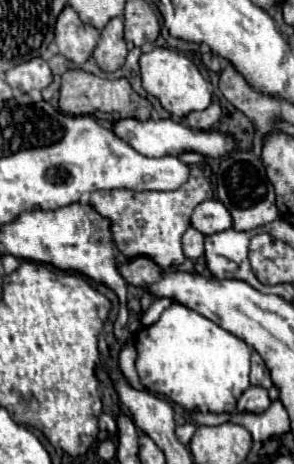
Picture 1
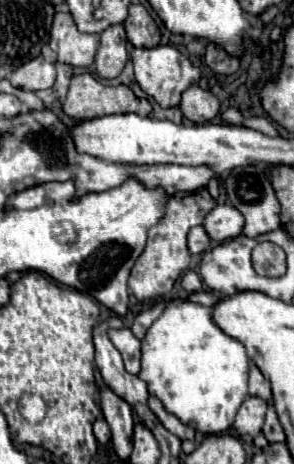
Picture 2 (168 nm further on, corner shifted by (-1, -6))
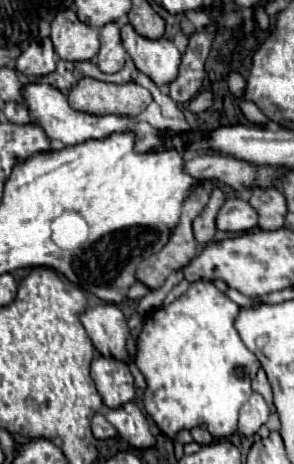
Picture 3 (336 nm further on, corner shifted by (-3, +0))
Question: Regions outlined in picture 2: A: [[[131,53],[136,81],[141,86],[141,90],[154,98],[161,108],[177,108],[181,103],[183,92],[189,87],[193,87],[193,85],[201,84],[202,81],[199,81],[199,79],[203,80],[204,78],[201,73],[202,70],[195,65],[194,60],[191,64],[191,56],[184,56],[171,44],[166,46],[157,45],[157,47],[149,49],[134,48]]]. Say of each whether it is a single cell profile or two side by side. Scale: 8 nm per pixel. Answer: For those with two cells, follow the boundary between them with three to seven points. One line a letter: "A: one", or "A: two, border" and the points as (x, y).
A: one

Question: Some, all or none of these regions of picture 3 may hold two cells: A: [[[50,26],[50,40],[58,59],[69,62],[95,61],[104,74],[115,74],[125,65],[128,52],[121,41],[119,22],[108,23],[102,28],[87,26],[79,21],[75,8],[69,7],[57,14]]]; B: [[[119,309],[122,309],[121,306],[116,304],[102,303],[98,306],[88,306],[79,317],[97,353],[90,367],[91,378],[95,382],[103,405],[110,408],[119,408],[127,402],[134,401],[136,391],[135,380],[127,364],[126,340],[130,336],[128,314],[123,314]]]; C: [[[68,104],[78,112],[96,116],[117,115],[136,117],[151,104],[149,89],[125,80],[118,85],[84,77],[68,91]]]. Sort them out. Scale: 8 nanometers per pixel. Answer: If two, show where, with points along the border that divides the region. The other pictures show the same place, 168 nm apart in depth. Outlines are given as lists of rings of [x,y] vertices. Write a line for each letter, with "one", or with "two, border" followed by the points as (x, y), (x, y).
A: two, border (100, 28), (98, 34), (99, 48), (95, 60)
B: two, border (97, 355), (110, 355), (126, 363)
C: one

